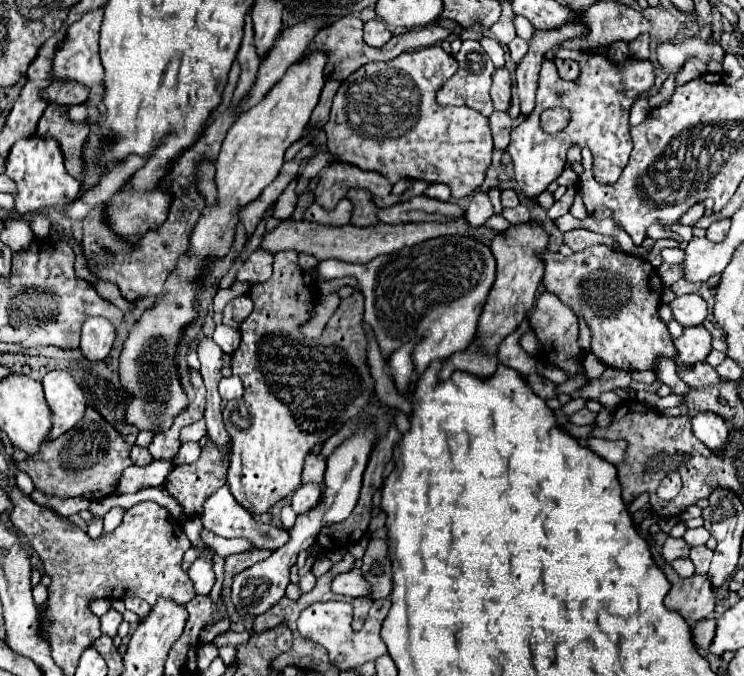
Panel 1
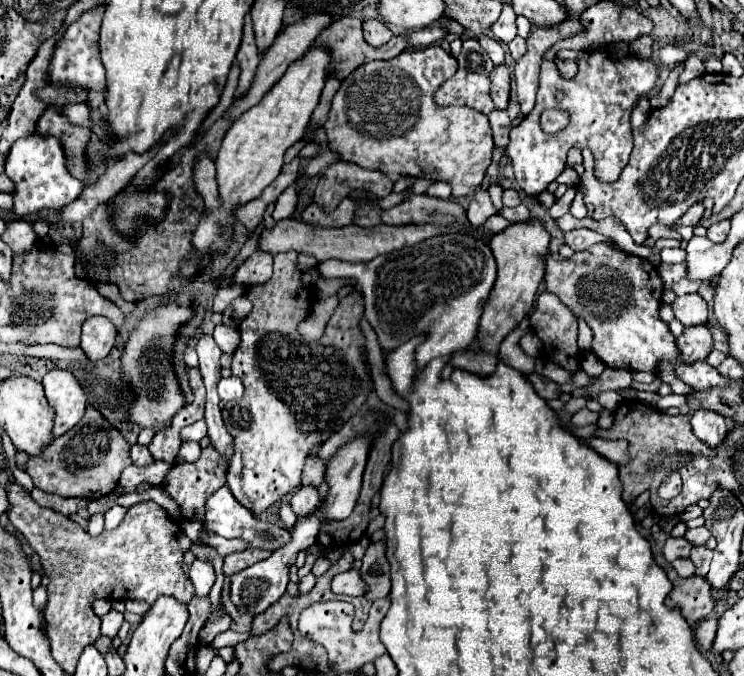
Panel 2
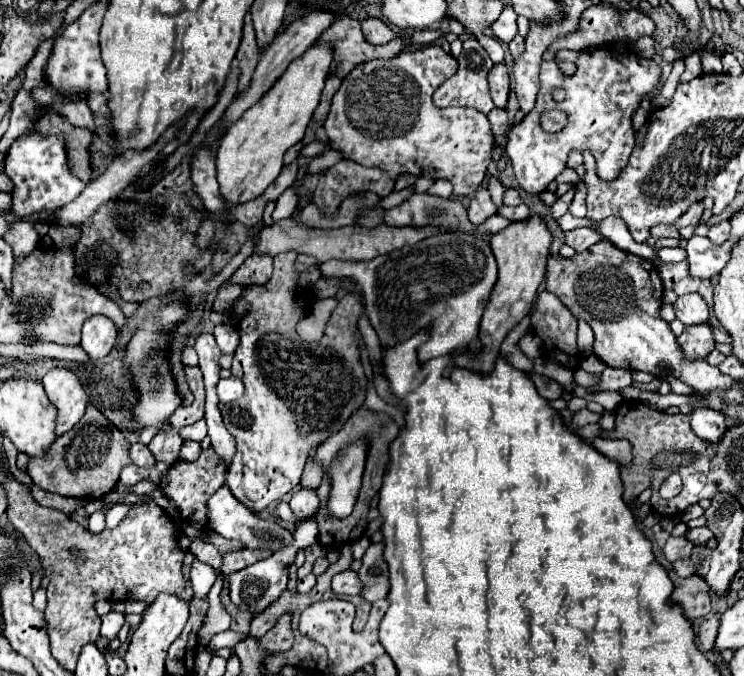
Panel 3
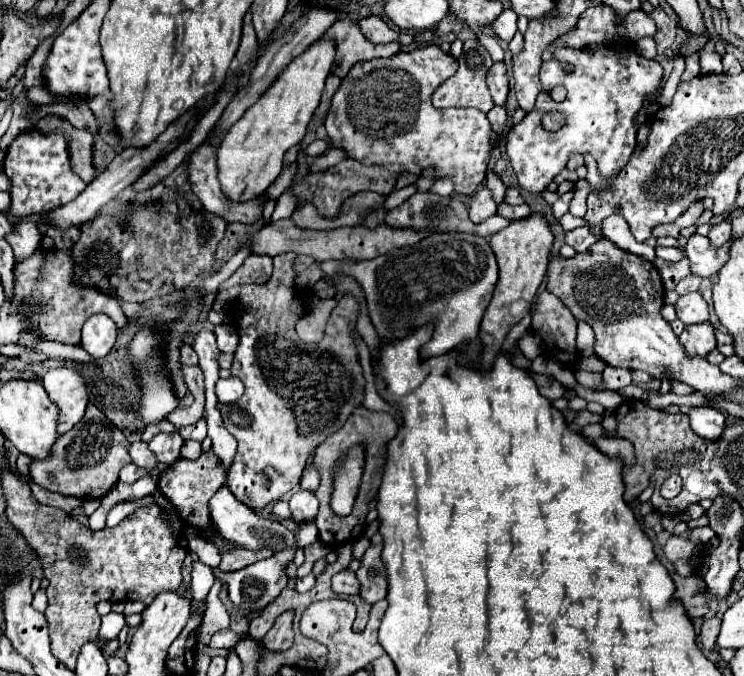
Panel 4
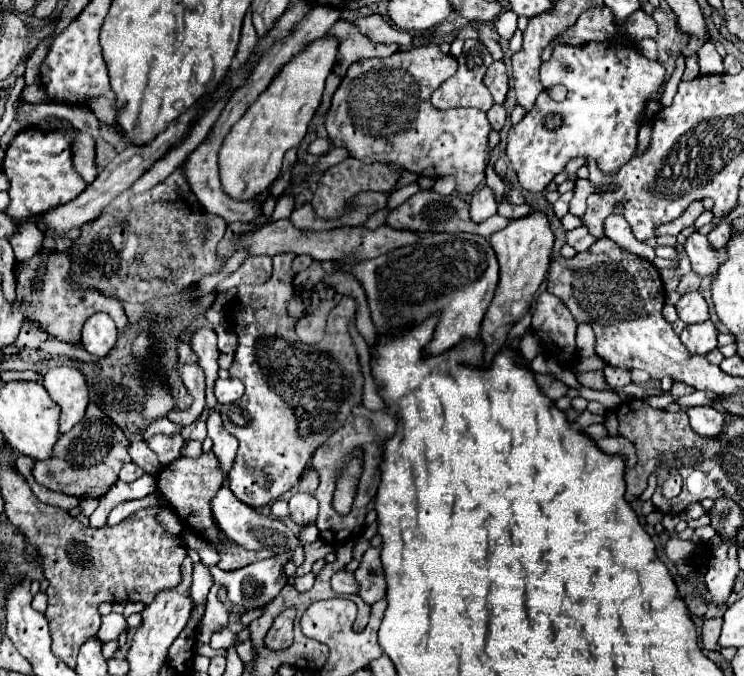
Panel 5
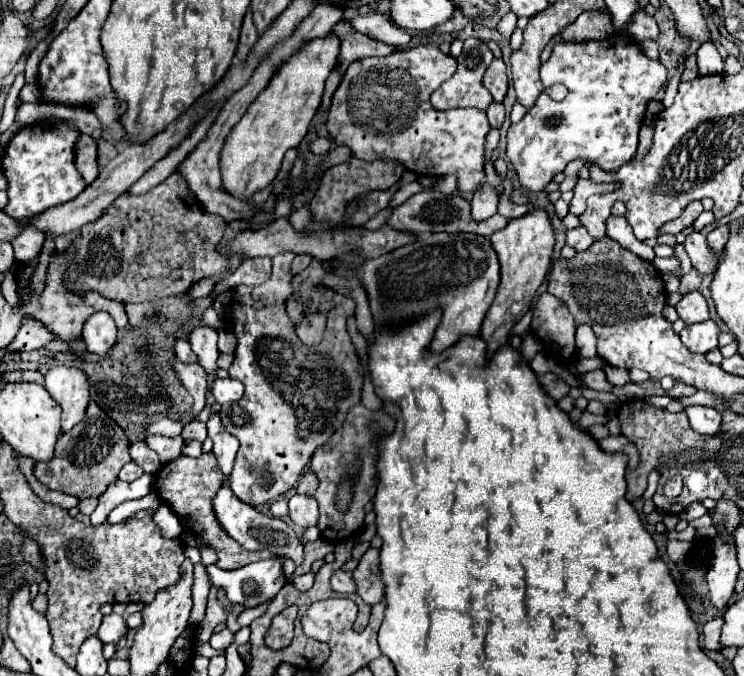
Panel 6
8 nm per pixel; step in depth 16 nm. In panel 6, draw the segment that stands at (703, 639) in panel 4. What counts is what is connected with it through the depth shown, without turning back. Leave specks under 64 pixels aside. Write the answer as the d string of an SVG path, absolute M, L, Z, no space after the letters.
M712 618L704 624L702 636L704 636L704 648L706 650L720 650L720 630L722 630L724 620L722 618Z

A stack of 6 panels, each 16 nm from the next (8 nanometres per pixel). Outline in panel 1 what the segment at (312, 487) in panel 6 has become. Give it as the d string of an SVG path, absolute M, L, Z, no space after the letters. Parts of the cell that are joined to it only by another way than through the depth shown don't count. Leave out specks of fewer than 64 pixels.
M308 452L306 456L306 464L302 470L302 480L312 480L312 482L322 482L324 478L324 470L326 470L326 462L324 456L320 452Z

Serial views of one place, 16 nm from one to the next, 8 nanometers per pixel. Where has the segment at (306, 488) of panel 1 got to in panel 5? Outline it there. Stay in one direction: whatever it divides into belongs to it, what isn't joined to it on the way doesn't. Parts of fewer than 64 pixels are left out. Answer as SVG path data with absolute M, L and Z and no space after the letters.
M296 492L290 498L290 514L298 526L314 524L318 516L318 500L308 492Z

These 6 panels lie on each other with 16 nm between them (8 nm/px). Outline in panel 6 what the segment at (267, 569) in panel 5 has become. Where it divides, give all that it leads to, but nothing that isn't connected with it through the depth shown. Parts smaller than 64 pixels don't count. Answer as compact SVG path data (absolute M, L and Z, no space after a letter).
M276 556L238 570L220 570L218 566L208 566L208 574L214 586L226 590L232 604L256 608L272 600L286 584L286 576L282 572L284 560L286 556Z

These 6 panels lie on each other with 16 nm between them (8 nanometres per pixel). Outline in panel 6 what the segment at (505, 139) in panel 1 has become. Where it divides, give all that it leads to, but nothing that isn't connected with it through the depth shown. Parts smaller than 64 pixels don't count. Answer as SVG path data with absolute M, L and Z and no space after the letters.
M492 104L490 108L488 108L488 120L490 120L490 126L492 128L496 128L496 130L500 130L502 128L502 124L504 124L504 118L506 118L506 110L504 110L504 106L502 104Z

